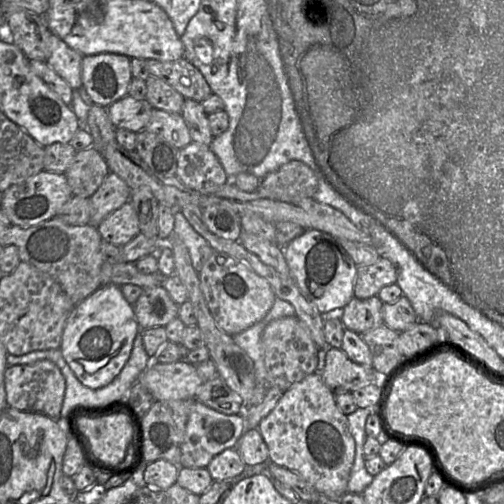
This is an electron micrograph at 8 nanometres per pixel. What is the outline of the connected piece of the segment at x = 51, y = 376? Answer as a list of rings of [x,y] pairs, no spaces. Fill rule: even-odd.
[[[40,360],[27,365],[8,365],[4,382],[6,402],[9,407],[22,412],[41,413],[55,420],[61,418],[66,381],[55,363],[50,360]]]

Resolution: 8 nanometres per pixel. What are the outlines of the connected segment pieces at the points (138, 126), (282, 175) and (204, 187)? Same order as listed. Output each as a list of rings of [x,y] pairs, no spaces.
[[[127,95],[109,105],[106,110],[115,128],[137,133],[145,129],[152,109],[145,99],[138,100]]]
[[[292,160],[260,179],[256,191],[261,197],[292,203],[313,198],[317,187],[314,172],[305,163]]]
[[[194,141],[179,149],[176,177],[187,188],[201,193],[216,191],[228,181],[210,147]]]

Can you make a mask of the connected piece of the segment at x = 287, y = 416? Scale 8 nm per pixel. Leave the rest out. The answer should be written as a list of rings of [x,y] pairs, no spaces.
[[[320,373],[310,374],[287,389],[257,430],[268,447],[269,463],[296,472],[332,500],[340,500],[347,493],[355,440],[349,431],[347,415],[337,407],[335,394],[322,381]]]

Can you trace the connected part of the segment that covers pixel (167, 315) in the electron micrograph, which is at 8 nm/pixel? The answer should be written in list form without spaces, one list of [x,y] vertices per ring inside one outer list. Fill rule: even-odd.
[[[163,286],[144,289],[132,307],[140,330],[165,327],[179,311],[179,305]]]

